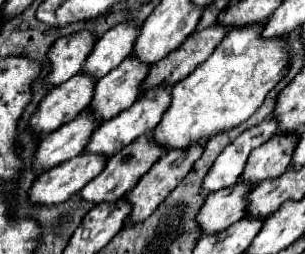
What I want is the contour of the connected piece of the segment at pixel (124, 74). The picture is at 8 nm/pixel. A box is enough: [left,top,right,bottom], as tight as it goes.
[91,57,151,121]

